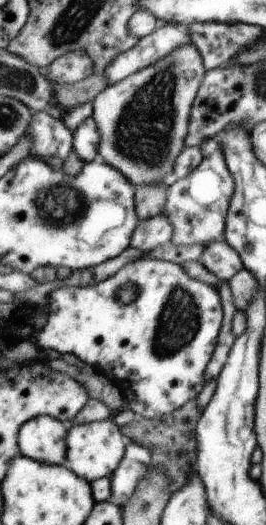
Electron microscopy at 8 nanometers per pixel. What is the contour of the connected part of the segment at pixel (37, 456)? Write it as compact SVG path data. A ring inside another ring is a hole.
M53 417L29 419L16 433L19 453L44 465L62 466L66 461L67 431L67 426Z

